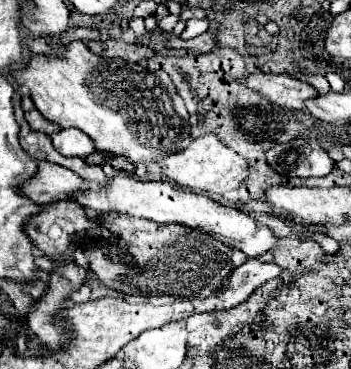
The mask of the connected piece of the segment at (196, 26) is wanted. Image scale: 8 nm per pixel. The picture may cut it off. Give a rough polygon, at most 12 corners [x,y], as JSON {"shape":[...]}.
{"shape":[[191,19],[181,34],[184,40],[192,39],[207,31],[207,19]]}

